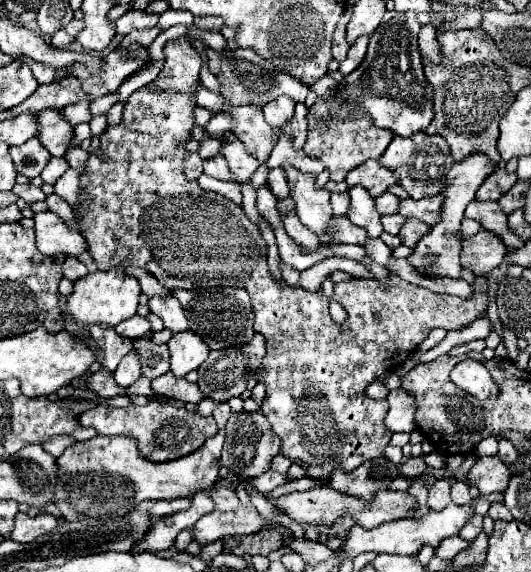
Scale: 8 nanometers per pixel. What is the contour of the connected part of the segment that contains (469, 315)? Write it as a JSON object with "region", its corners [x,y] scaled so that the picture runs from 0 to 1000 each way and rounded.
{"region":[[[339,65],[331,72],[316,72],[309,79],[309,121],[301,124],[301,131],[290,138],[290,152],[298,152],[298,159],[279,159],[279,156],[264,156],[256,163],[245,166],[237,187],[234,187],[234,205],[226,212],[226,219],[218,222],[203,222],[192,236],[188,236],[188,264],[192,271],[173,271],[162,285],[162,306],[169,309],[169,320],[154,330],[154,337],[147,341],[147,358],[139,362],[139,379],[147,383],[151,390],[151,407],[158,411],[162,425],[166,425],[166,439],[173,446],[173,453],[181,456],[185,470],[188,474],[200,474],[200,470],[215,470],[215,467],[241,467],[241,463],[252,463],[252,467],[267,467],[275,470],[279,477],[286,477],[309,502],[316,505],[377,505],[377,502],[403,502],[403,498],[437,498],[437,502],[460,502],[475,523],[475,540],[478,540],[478,575],[482,582],[493,582],[497,593],[501,593],[501,621],[497,621],[497,645],[501,652],[493,656],[493,670],[501,673],[501,694],[493,701],[493,722],[501,726],[501,733],[508,736],[516,757],[531,767],[531,795],[539,795],[542,802],[550,802],[554,809],[576,816],[576,834],[599,841],[603,848],[618,848],[625,827],[633,820],[648,820],[648,823],[667,823],[674,813],[682,813],[685,806],[701,802],[701,799],[716,799],[723,781],[734,774],[734,764],[738,764],[738,753],[723,743],[723,729],[731,722],[731,701],[704,701],[697,698],[685,684],[689,677],[716,663],[723,652],[746,645],[750,638],[757,638],[776,617],[780,610],[787,607],[787,600],[795,600],[806,582],[817,575],[817,572],[832,572],[840,579],[851,579],[851,575],[870,575],[878,568],[885,568],[889,561],[896,561],[900,554],[915,551],[915,540],[919,540],[919,516],[915,516],[915,484],[896,484],[896,491],[889,495],[889,516],[881,523],[870,523],[870,519],[855,519],[855,516],[825,516],[825,512],[814,512],[798,502],[787,502],[787,498],[776,498],[776,495],[765,495],[761,488],[746,484],[746,481],[734,481],[734,502],[731,505],[719,505],[708,488],[667,488],[667,491],[644,491],[644,495],[633,495],[629,502],[629,516],[625,523],[637,526],[652,544],[655,544],[655,558],[648,568],[633,568],[625,565],[621,551],[618,551],[618,530],[621,523],[610,519],[606,512],[580,512],[576,505],[573,509],[557,509],[550,505],[542,495],[527,495],[520,491],[512,481],[508,481],[508,470],[505,470],[505,460],[501,460],[501,428],[497,428],[497,418],[486,404],[486,397],[460,376],[456,362],[429,351],[426,344],[403,337],[403,334],[384,334],[373,316],[362,316],[362,313],[350,313],[347,306],[347,271],[350,271],[350,247],[358,247],[358,226],[365,222],[365,208],[362,208],[362,194],[365,194],[365,180],[362,180],[362,163],[369,159],[373,152],[373,131],[377,131],[377,114],[380,114],[380,103],[373,96],[373,89],[362,82],[362,75],[350,68],[350,65]]]}

